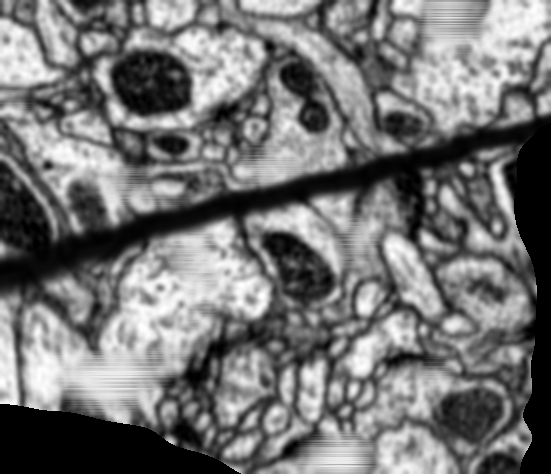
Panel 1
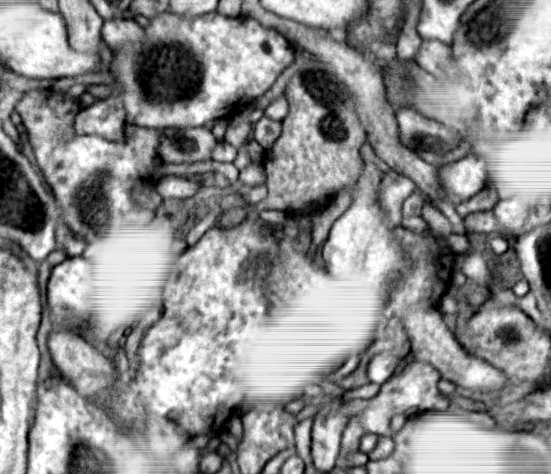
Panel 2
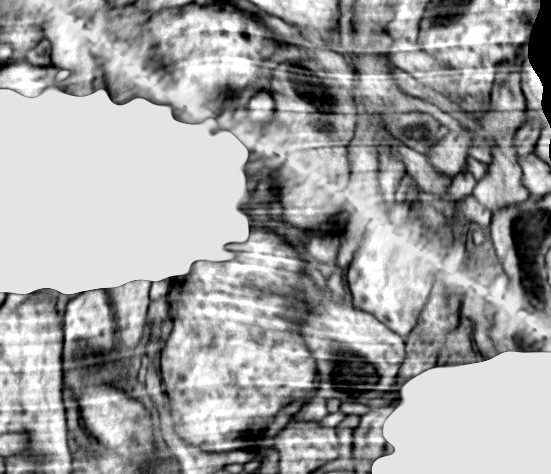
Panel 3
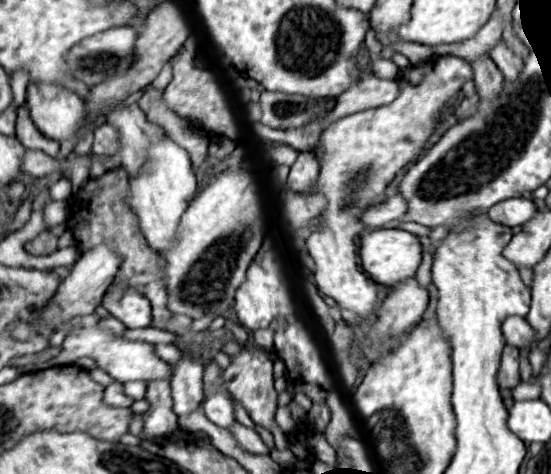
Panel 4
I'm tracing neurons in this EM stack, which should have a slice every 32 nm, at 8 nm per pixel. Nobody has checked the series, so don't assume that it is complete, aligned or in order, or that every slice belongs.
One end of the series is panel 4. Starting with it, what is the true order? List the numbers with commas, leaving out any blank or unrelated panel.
4, 1, 2, 3

